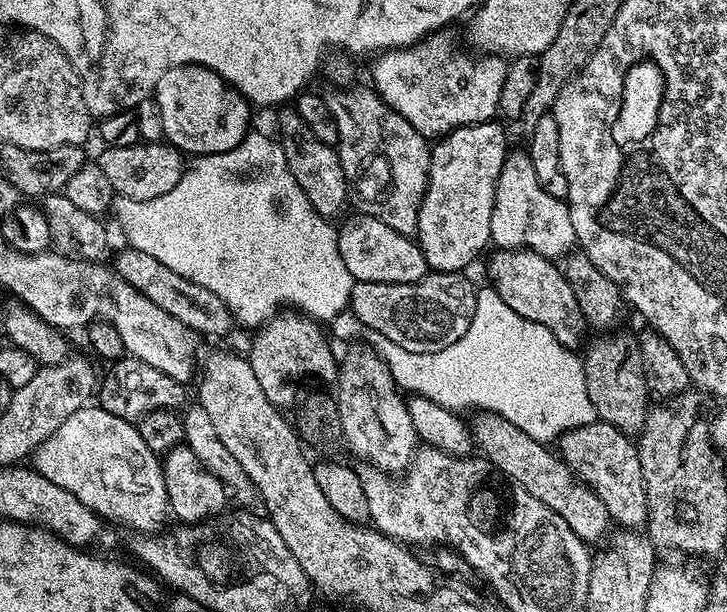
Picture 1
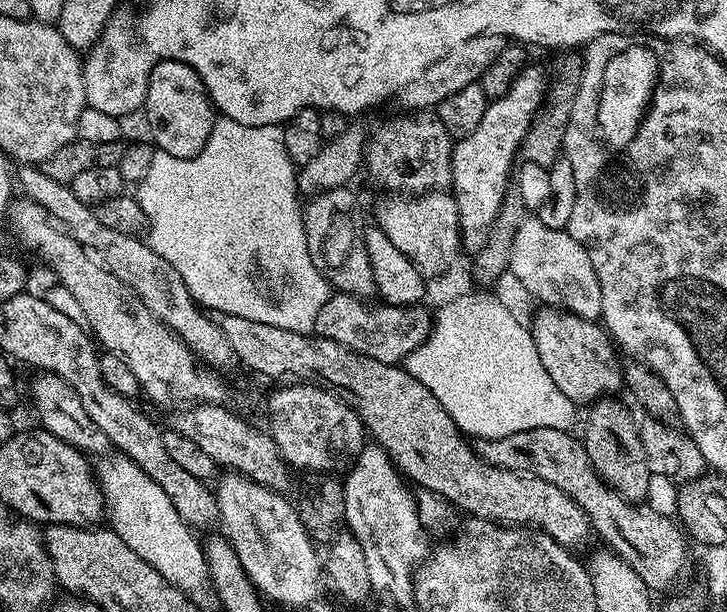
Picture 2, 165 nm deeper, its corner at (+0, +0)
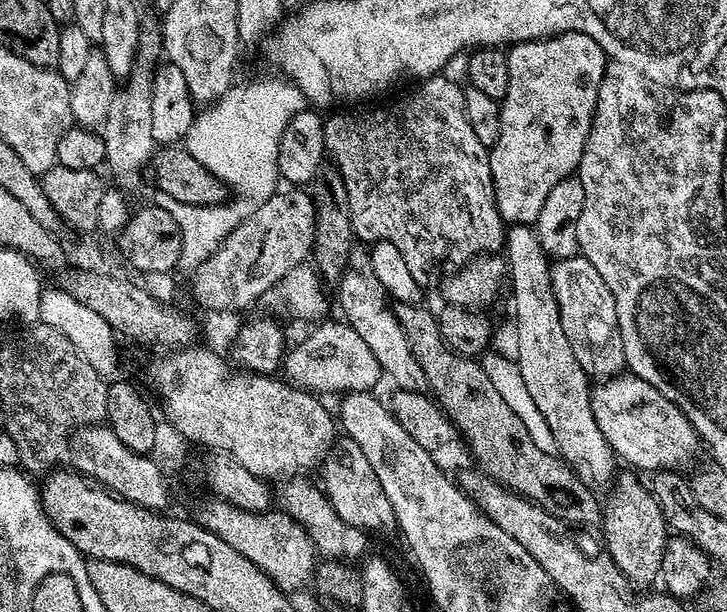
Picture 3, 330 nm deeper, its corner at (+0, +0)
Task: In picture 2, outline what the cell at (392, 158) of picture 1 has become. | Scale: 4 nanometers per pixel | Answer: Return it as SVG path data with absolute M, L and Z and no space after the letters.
M451 191L392 194L387 198L376 208L375 227L384 231L386 238L416 264L424 277L440 275L457 263L456 255L462 252L462 233L456 198Z

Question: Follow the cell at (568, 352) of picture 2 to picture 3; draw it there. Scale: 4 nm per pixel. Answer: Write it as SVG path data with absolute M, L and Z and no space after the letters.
M617 374L601 379L592 388L594 422L621 461L647 474L661 470L685 470L702 441L682 410L666 394L654 390L650 382L631 374Z

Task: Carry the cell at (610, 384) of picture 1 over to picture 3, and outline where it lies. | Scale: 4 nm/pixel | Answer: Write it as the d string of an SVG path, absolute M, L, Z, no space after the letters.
M619 476L614 480L616 493L612 501L602 508L602 529L604 540L608 543L606 555L615 562L629 584L640 590L648 590L661 575L663 551L666 550L670 529L651 491L645 485L643 488L632 476Z

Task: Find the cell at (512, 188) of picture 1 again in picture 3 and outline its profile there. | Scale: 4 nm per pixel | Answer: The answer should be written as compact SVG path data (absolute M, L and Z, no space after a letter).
M581 254L555 261L551 265L550 275L552 293L562 318L562 330L566 330L566 338L570 338L574 358L578 358L582 370L592 378L607 378L623 373L626 365L622 334L618 326L618 310L614 294L610 294L601 275Z

